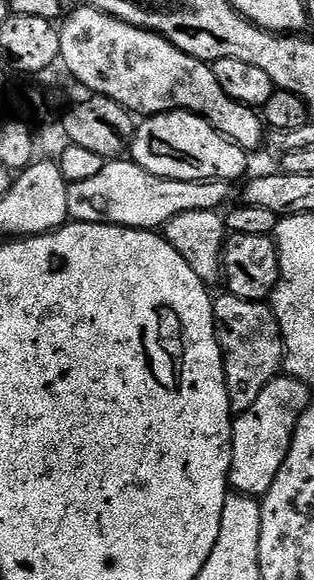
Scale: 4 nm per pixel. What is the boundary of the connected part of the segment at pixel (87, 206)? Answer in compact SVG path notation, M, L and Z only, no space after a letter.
M126 157L103 162L100 173L89 181L70 184L68 189L68 209L71 220L75 223L103 223L113 227L136 227L139 231L165 228L172 217L180 213L196 213L197 211L218 211L231 202L234 191L225 179L205 179L204 181L176 181L168 177L156 177L148 173L140 164Z

